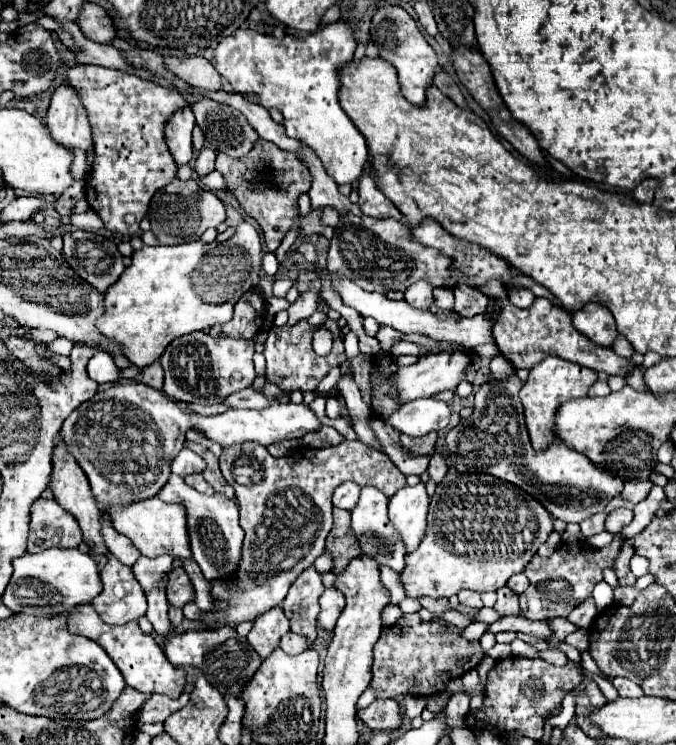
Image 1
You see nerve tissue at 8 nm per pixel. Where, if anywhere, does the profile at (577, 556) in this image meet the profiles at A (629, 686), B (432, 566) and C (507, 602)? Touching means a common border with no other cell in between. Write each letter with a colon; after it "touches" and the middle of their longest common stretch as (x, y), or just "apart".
A: apart
B: touches (529, 561)
C: touches (519, 606)

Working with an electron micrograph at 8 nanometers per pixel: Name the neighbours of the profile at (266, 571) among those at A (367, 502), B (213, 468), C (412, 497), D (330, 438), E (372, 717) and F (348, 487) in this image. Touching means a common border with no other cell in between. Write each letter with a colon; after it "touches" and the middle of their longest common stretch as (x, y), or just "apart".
A: touches (376, 488)
B: touches (225, 478)
C: touches (398, 490)
D: touches (334, 445)
E: apart
F: touches (340, 484)

